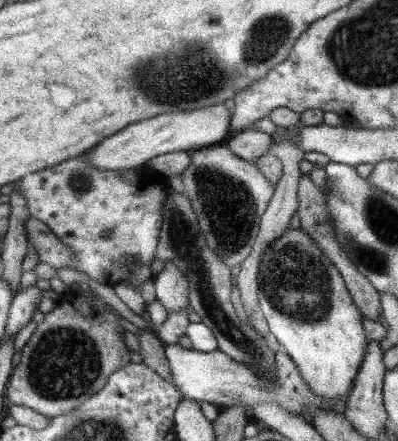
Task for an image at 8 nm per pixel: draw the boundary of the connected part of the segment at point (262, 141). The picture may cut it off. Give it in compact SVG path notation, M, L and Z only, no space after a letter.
M241 130L225 144L241 159L248 162L256 160L271 152L273 137L269 133L258 130Z

